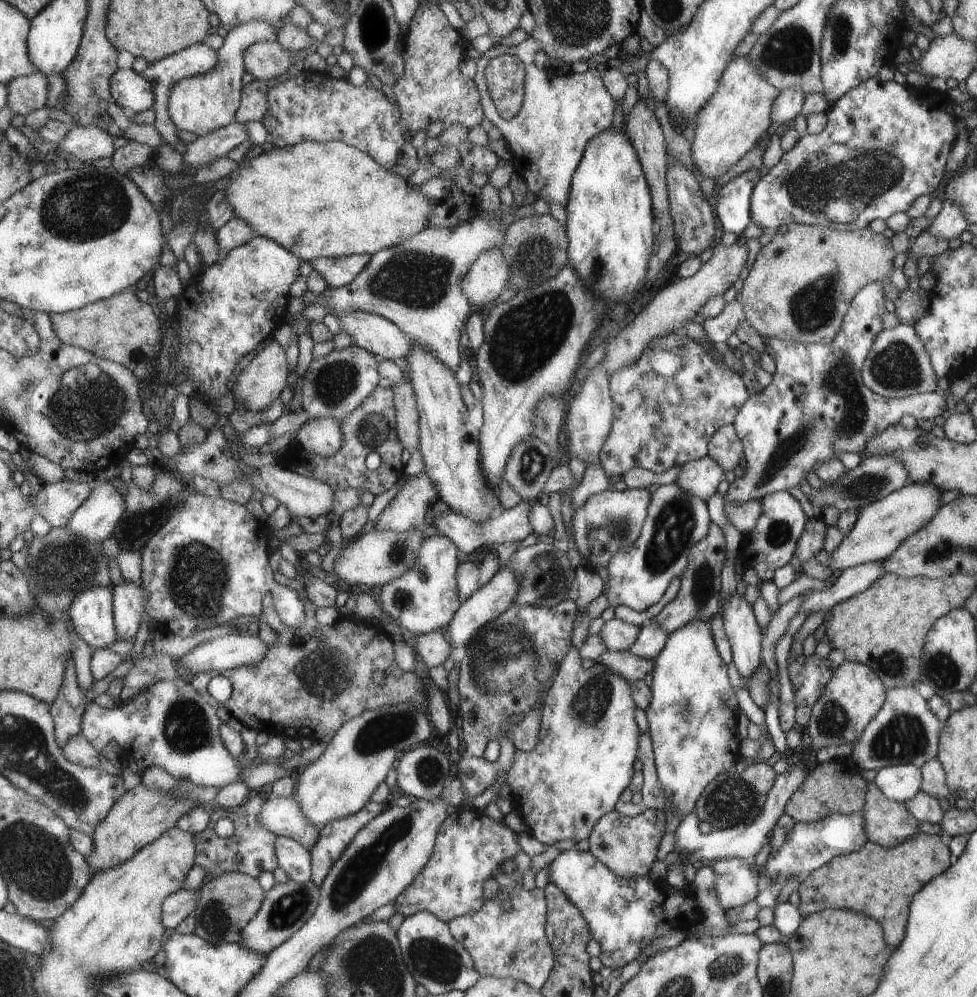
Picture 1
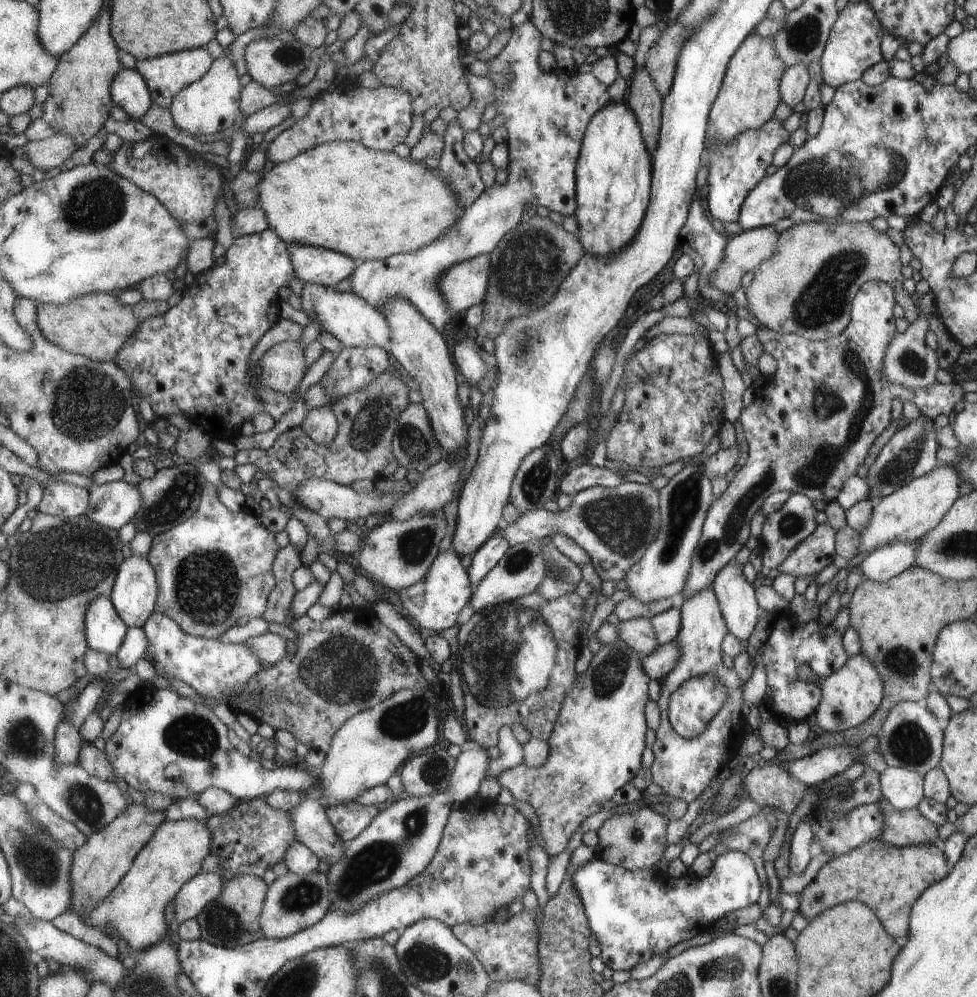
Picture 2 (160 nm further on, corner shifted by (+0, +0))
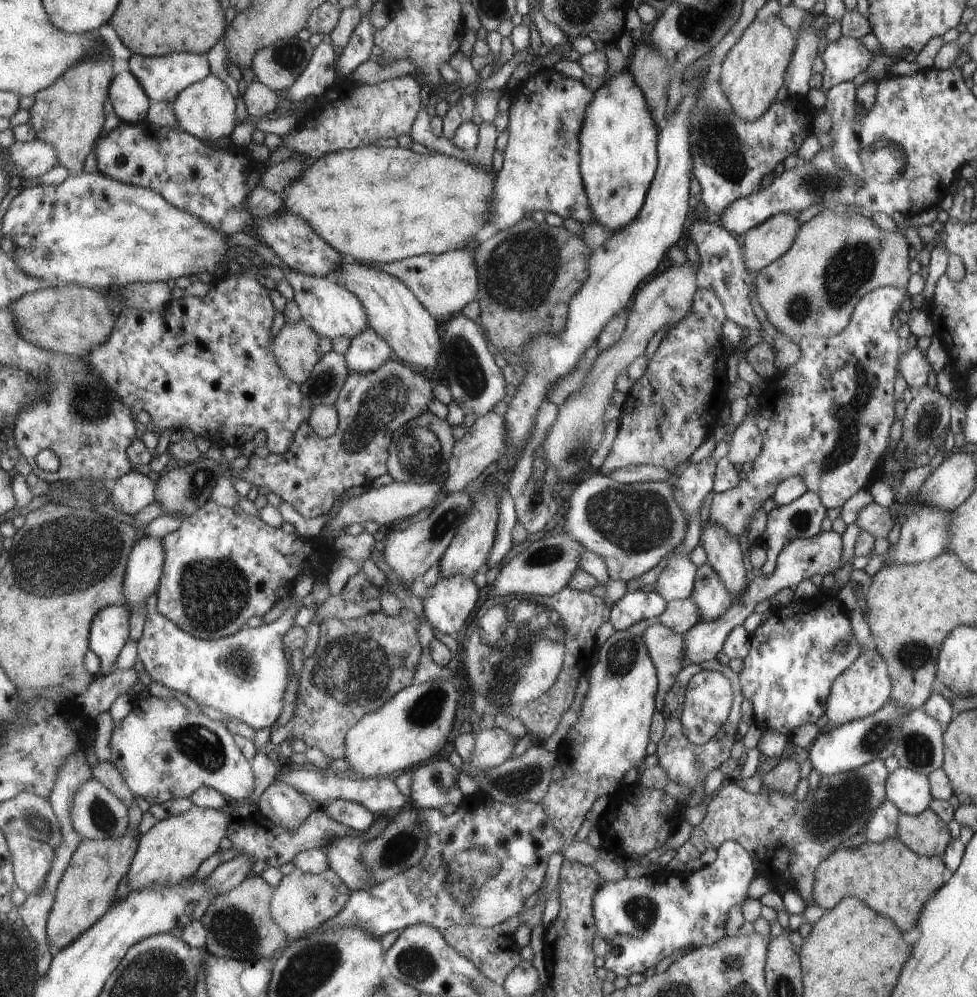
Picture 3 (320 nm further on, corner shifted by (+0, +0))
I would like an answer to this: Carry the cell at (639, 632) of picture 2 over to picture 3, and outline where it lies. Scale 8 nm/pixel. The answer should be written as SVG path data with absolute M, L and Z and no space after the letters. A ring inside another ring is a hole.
M655 623L649 626L641 633L642 639L646 644L649 656L654 662L658 676L658 689L656 694L656 709L662 711L664 696L669 687L675 682L676 674L683 668L683 637L682 634L668 629L661 623Z

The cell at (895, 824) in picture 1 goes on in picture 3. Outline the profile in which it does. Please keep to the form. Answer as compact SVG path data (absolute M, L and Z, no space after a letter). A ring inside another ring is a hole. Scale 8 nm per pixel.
M927 808L923 813L900 813L897 838L919 856L941 856L951 840L947 823Z

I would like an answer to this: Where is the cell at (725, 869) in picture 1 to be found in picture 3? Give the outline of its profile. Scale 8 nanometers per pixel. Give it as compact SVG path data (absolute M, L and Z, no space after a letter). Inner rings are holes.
M725 841L716 849L716 858L711 864L703 865L691 873L684 870L675 875L661 869L633 879L624 876L615 882L599 882L592 898L592 914L598 935L609 945L609 952L604 956L605 970L623 978L634 972L643 975L647 968L654 967L675 950L692 951L703 945L713 945L726 934L724 924L727 911L732 906L740 906L748 898L747 887L756 876L748 851L738 842Z

